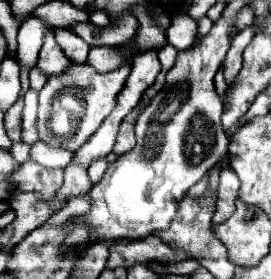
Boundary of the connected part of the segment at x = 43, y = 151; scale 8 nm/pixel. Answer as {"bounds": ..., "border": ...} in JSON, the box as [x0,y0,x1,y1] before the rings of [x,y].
{"bounds":[30,140,72,168],"border":[[[38,140],[34,146],[32,146],[32,152],[30,152],[30,160],[46,166],[46,168],[66,168],[72,160],[72,152],[68,150],[62,150],[62,148],[54,148],[50,144],[42,144],[42,140]]]}

